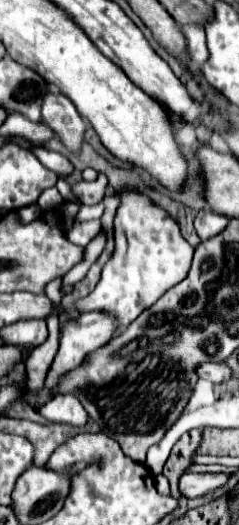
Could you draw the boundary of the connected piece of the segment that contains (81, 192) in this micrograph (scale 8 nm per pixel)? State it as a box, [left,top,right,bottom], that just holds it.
[72,173,108,205]

